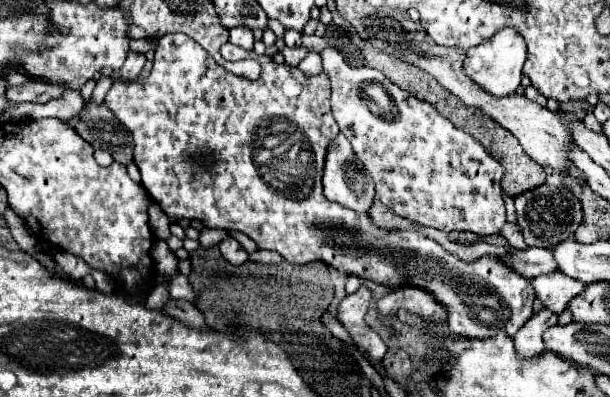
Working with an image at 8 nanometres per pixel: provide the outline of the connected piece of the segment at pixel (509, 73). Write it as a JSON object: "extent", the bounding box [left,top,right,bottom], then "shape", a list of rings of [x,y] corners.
{"extent":[464,28,526,98],"shape":[[[504,28],[504,30],[496,32],[490,40],[486,40],[478,46],[472,46],[468,50],[466,60],[464,60],[464,74],[472,82],[476,82],[482,90],[486,90],[488,94],[506,98],[506,96],[514,94],[516,88],[520,86],[524,60],[526,60],[526,44],[522,42],[522,36],[518,36],[518,32],[512,28]]]}

